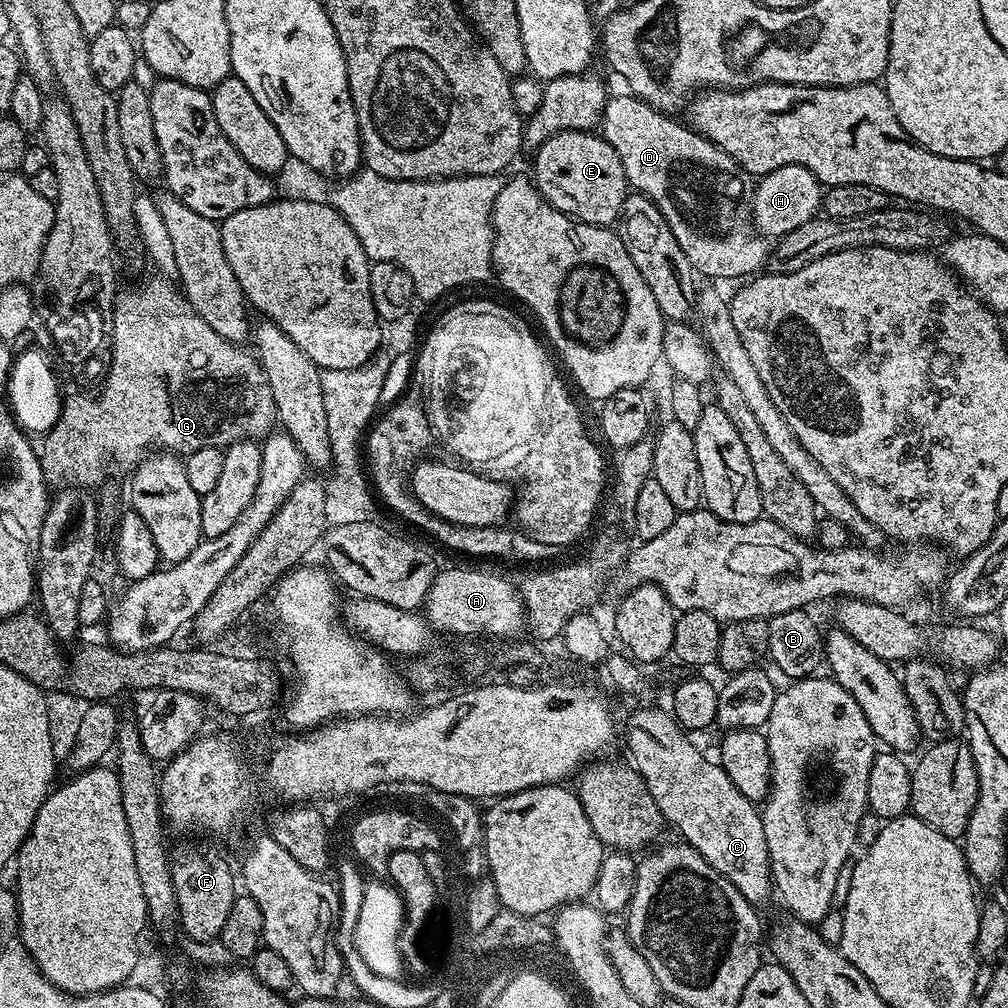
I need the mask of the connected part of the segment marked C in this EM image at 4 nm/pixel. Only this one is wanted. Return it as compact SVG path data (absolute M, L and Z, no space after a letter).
M640 708L629 718L630 763L646 782L646 790L658 802L665 821L684 835L683 843L706 858L753 906L761 906L774 892L761 809L740 793L719 763L708 761L687 740L675 719L664 712Z

